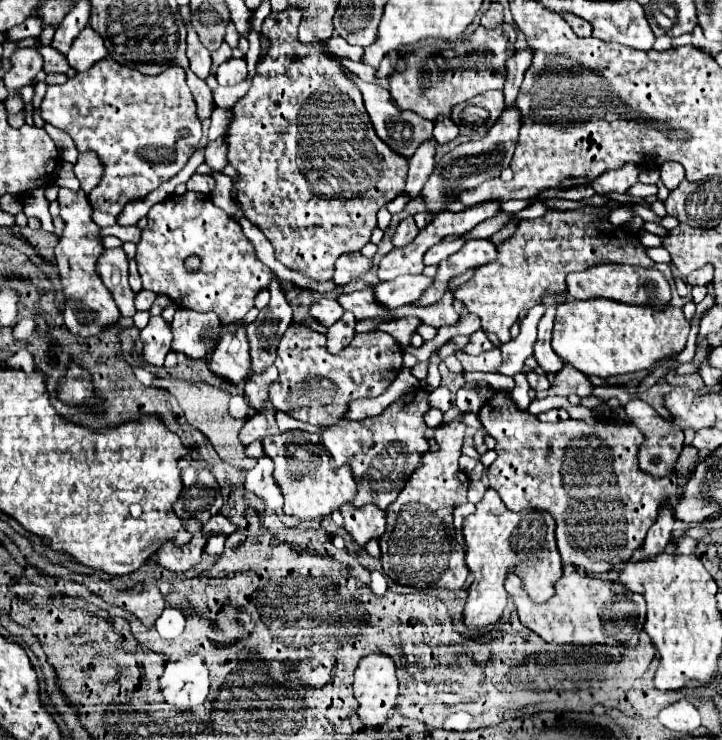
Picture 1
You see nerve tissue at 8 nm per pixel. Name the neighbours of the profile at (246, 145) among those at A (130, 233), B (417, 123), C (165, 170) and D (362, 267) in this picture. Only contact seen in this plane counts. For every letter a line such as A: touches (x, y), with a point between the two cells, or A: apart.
A: apart
B: touches (356, 85)
C: apart
D: touches (337, 260)

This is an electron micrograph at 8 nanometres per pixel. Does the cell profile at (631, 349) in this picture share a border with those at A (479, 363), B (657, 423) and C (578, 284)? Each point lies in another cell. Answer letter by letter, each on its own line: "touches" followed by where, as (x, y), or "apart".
A: apart
B: apart
C: touches (619, 300)

